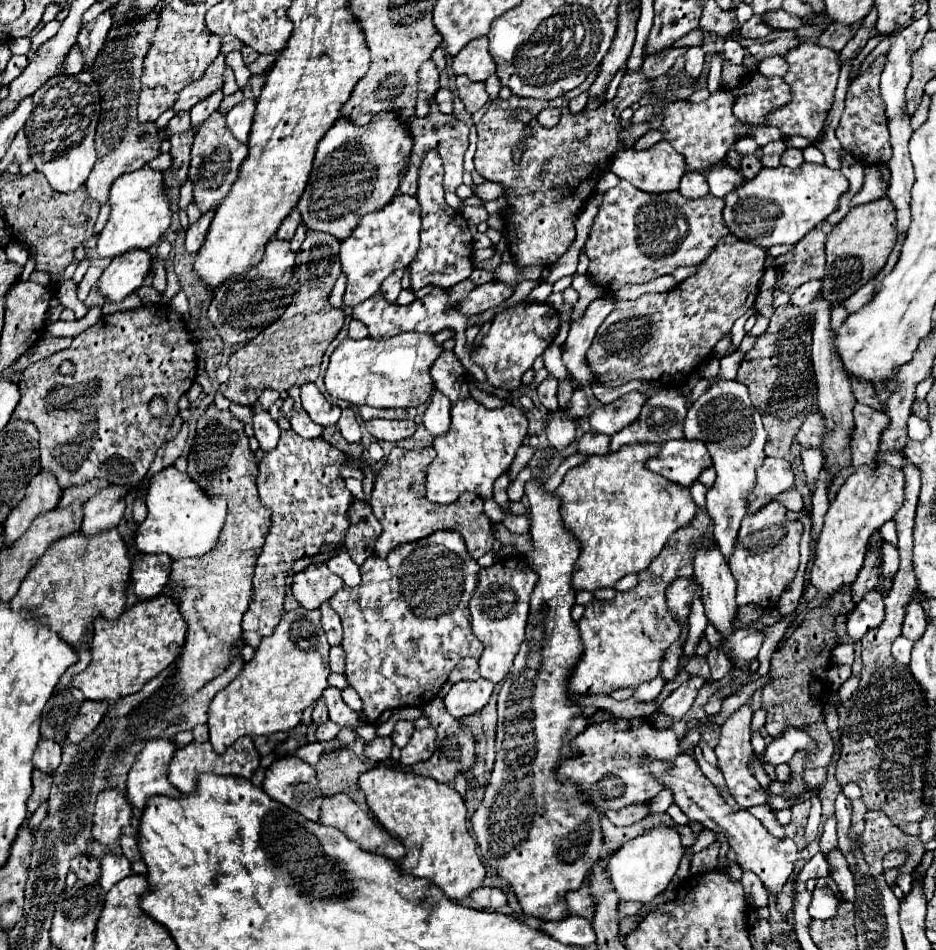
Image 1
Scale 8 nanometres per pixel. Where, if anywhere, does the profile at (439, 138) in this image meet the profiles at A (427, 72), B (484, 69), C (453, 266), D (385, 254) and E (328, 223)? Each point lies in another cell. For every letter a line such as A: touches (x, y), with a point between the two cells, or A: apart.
A: touches (429, 108)
B: apart
C: touches (420, 165)
D: touches (407, 194)
E: touches (404, 171)

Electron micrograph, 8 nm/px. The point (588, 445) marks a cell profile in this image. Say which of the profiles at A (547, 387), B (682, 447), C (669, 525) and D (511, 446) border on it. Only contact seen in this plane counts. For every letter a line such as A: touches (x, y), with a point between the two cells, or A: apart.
A: apart
B: apart
C: touches (598, 455)
D: apart

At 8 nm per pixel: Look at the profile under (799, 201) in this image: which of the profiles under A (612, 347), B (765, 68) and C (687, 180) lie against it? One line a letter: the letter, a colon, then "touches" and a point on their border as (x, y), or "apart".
A: touches (748, 242)
B: apart
C: apart

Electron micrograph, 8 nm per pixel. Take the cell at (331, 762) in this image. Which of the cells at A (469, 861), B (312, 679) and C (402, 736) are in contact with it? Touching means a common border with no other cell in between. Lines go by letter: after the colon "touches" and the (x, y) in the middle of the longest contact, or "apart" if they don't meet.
A: touches (362, 789)
B: apart
C: apart

